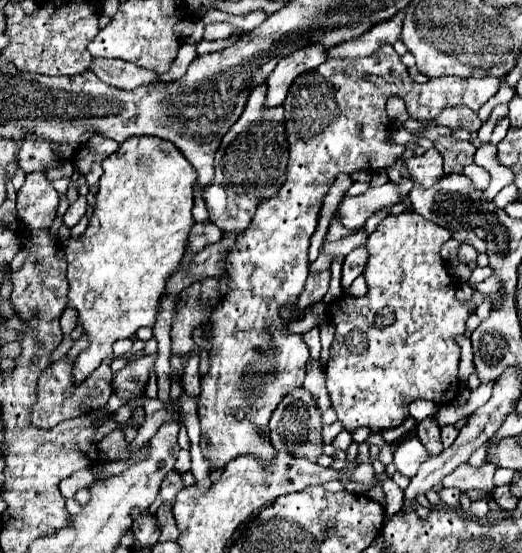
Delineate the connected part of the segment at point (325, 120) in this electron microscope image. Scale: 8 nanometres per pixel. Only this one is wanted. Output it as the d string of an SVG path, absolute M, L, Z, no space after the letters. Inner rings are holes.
M382 46L378 48L372 56L364 56L364 58L328 58L324 64L320 64L316 70L308 70L304 72L302 76L298 76L290 90L288 90L288 96L284 100L284 112L286 112L286 134L288 134L288 142L290 142L290 160L288 160L288 170L286 170L286 184L282 188L282 192L278 192L278 196L262 202L258 206L258 212L254 214L254 220L250 224L250 228L246 228L246 232L242 232L238 236L238 244L234 248L234 252L228 256L228 272L232 276L232 282L230 282L230 290L228 294L218 302L218 306L214 308L212 316L208 318L208 324L212 326L210 330L210 340L206 340L202 336L202 326L196 330L194 334L194 340L196 344L202 348L202 350L208 350L210 352L210 370L206 376L202 376L202 392L200 392L200 402L198 402L198 414L200 414L200 424L202 424L202 432L204 436L208 438L208 444L210 444L210 460L212 460L212 468L222 468L226 462L230 462L232 458L240 456L240 454L254 454L262 460L272 460L276 450L272 448L270 440L268 440L268 420L274 412L274 408L280 404L282 396L286 392L290 392L290 388L296 388L296 386L302 386L302 380L304 380L304 374L306 374L306 360L310 358L308 354L308 346L304 344L302 336L300 334L286 334L286 324L282 324L282 318L278 316L278 308L286 302L286 300L296 300L300 296L300 292L304 290L304 282L308 278L308 246L310 246L310 236L314 234L316 230L316 224L318 224L318 214L320 214L320 208L322 208L322 200L326 196L326 192L330 190L330 186L334 184L334 178L340 174L340 172L358 172L358 170L370 170L375 171L376 169L388 170L394 160L398 156L404 154L406 146L398 146L394 142L388 140L388 126L390 126L390 120L386 116L386 102L390 96L398 96L404 100L406 104L406 110L410 114L412 120L434 120L438 116L438 112L442 112L444 108L454 108L458 104L464 104L468 106L470 110L478 112L482 104L486 104L500 88L500 79L487 76L484 78L460 78L460 76L442 76L439 78L432 78L428 80L426 84L416 84L410 74L408 74L408 68L402 64L400 56L394 52L392 46Z

